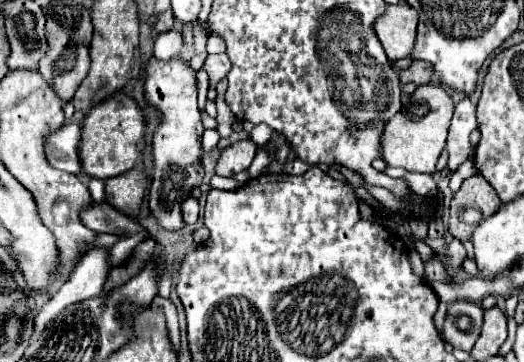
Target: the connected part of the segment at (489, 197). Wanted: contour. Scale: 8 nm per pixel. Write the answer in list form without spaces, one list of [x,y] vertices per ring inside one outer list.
[[[482,175],[468,177],[462,187],[454,193],[452,207],[450,207],[450,233],[452,237],[464,241],[470,241],[470,235],[474,233],[474,227],[494,215],[498,211],[500,199],[496,191],[490,187]]]

